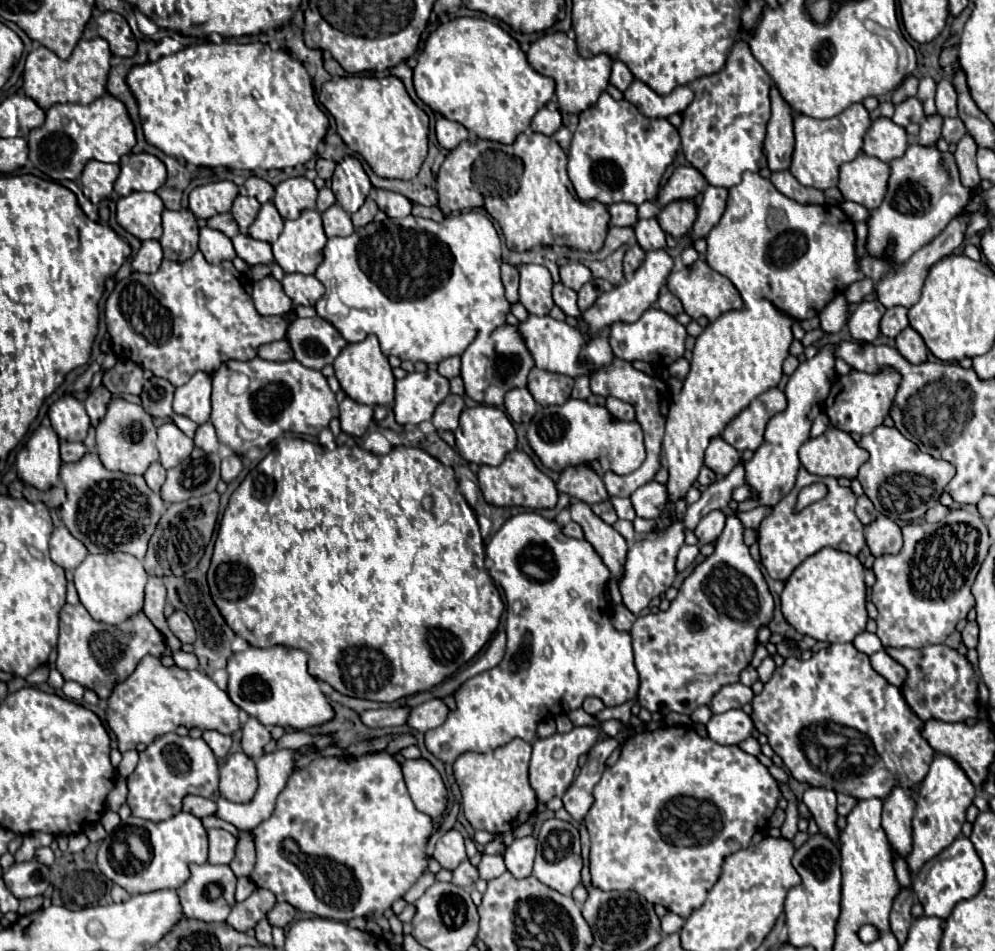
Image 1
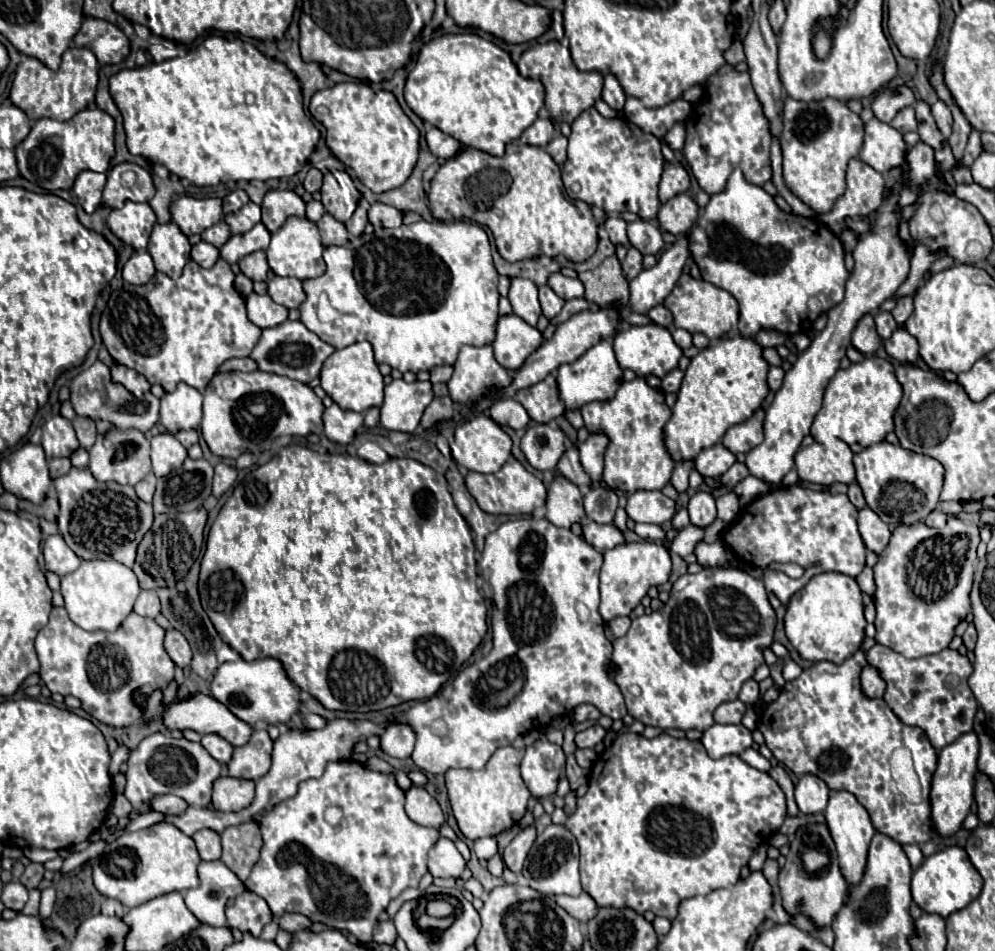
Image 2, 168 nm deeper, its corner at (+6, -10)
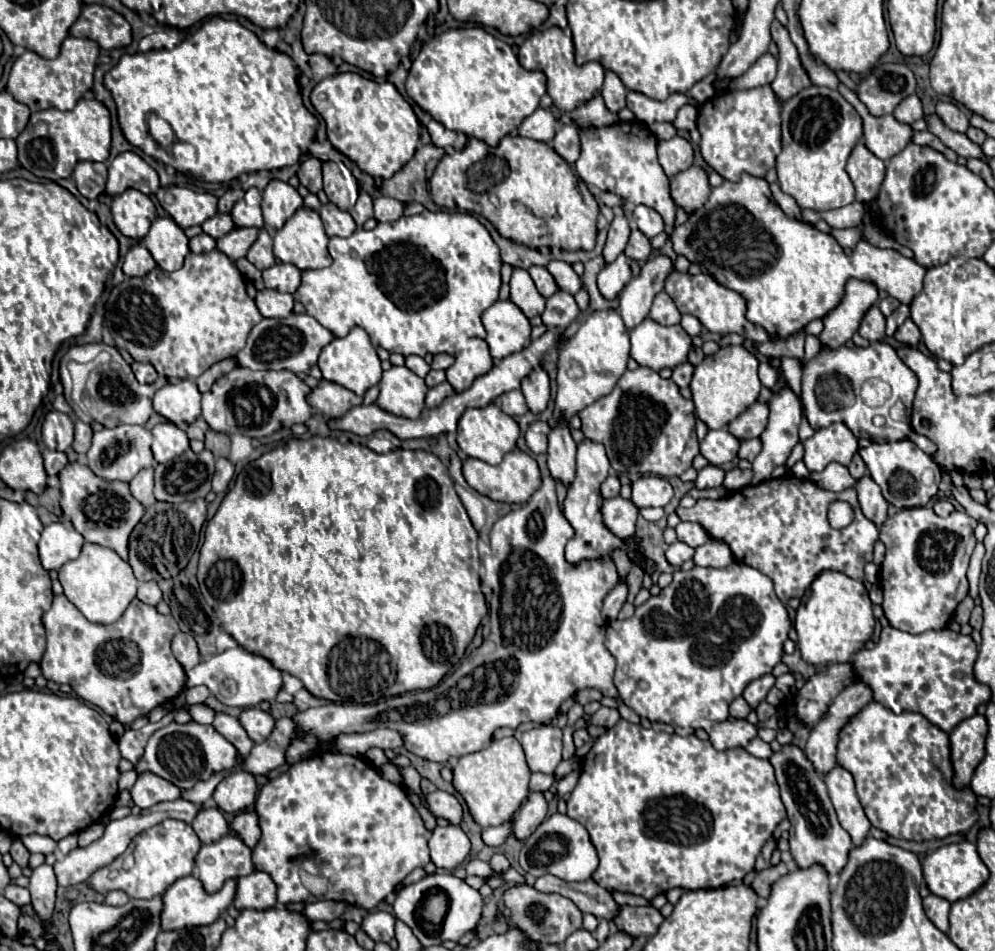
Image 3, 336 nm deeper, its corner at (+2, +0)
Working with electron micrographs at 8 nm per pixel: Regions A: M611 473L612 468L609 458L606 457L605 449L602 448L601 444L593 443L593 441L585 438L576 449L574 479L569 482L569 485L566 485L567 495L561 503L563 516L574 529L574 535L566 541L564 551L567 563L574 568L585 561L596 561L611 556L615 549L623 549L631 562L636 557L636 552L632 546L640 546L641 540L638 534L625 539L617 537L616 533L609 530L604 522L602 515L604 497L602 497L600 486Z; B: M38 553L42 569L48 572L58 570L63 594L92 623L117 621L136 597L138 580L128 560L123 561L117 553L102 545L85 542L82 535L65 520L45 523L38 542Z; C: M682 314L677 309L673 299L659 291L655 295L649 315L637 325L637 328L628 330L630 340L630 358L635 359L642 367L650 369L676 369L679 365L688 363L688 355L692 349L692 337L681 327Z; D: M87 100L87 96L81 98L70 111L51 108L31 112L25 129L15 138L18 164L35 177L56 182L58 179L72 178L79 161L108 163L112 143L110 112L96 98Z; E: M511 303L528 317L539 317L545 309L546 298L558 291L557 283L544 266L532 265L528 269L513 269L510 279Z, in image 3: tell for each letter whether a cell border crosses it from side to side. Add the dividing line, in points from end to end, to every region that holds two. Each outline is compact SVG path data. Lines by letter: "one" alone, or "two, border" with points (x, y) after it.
A: one
B: two, border (86, 542), (80, 548), (80, 552), (75, 558), (65, 562), (57, 569)
C: two, border (648, 316), (659, 324), (679, 324)
D: one
E: two, border (526, 269), (532, 283), (545, 298)

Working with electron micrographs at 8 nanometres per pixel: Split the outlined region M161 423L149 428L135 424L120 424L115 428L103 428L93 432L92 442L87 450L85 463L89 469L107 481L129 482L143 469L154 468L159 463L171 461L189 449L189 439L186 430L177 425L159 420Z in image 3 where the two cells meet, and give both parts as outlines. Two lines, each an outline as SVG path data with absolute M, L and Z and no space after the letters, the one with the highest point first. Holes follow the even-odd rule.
M159 421L161 422L159 425L150 427L153 434L152 453L157 464L171 461L174 457L182 455L190 446L186 430L169 421Z
M120 424L115 428L103 428L93 432L85 463L89 469L107 481L129 482L143 469L158 465L152 453L153 434L151 428L135 424Z

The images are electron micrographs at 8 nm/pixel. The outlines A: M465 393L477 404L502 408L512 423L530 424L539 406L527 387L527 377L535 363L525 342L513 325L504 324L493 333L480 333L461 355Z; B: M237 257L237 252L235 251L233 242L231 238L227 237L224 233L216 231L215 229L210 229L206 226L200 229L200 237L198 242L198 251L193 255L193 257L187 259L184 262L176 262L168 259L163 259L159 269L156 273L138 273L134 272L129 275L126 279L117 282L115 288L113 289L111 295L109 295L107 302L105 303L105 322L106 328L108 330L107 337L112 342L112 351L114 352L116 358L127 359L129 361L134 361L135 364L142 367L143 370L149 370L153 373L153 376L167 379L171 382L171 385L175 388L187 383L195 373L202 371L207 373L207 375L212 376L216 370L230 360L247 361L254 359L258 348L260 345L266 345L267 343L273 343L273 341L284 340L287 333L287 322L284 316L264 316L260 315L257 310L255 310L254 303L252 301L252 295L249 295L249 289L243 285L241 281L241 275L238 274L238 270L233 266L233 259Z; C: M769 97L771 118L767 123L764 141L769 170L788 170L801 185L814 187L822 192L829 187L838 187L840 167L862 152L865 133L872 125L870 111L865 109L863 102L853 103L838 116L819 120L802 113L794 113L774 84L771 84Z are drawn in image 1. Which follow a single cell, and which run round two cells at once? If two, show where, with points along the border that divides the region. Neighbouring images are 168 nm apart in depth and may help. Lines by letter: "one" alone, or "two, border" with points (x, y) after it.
A: two, border (525, 388), (511, 388), (503, 397), (503, 408)
B: two, border (198, 249), (209, 262), (218, 263), (221, 260), (227, 259), (231, 261)
C: two, border (795, 113), (793, 115), (794, 142), (788, 170)

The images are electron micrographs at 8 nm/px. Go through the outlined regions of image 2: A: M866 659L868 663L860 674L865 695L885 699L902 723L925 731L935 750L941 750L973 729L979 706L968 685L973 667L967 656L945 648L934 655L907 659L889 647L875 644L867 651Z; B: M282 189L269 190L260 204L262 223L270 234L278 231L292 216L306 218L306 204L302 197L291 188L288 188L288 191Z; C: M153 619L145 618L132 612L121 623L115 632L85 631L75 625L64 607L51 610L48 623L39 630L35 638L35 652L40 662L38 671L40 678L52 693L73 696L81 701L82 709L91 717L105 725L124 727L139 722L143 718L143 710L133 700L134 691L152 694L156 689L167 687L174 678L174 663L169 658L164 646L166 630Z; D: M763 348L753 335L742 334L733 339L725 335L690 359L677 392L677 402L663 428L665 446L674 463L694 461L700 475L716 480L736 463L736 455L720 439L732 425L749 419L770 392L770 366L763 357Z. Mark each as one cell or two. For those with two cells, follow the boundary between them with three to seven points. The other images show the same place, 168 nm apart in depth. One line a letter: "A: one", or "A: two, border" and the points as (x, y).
A: two, border (868, 663), (878, 670), (886, 685), (882, 698)
B: one
C: one
D: two, border (719, 442), (717, 441), (711, 446), (703, 448), (694, 460)

